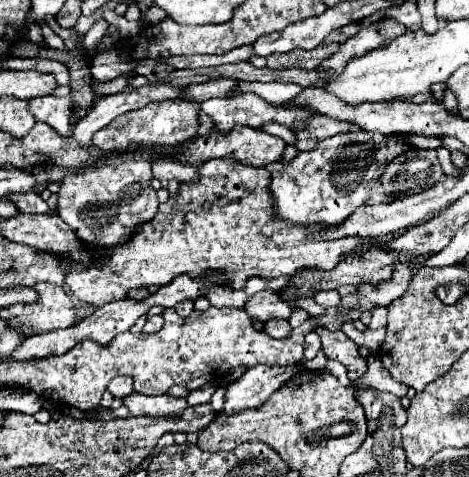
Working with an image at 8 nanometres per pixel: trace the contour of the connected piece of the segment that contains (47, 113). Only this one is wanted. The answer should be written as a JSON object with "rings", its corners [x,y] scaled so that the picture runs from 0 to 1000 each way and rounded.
{"rings":[[[85,201],[64,210],[64,235],[77,252],[98,256],[111,264],[128,285],[154,285],[149,273],[149,235],[154,235],[154,210],[149,201],[124,205],[124,201]]]}

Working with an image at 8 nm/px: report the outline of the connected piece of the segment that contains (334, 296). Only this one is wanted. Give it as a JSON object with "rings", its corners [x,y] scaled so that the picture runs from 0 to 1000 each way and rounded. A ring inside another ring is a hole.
{"rings":[[[712,608],[712,612],[678,612],[670,621],[670,629],[687,642],[687,646],[721,646],[729,637],[729,621]]]}

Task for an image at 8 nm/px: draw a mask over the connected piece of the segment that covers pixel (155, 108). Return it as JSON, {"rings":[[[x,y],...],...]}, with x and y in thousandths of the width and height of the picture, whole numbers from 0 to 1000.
{"rings":[[[414,210],[328,214],[328,218],[316,218],[311,226],[269,235],[252,243],[252,252],[239,252],[226,268],[217,268],[217,277],[200,281],[196,302],[213,310],[217,319],[273,314],[277,306],[337,306],[337,310],[380,306],[418,281],[426,264],[422,235],[426,235],[426,218],[414,218]]]}

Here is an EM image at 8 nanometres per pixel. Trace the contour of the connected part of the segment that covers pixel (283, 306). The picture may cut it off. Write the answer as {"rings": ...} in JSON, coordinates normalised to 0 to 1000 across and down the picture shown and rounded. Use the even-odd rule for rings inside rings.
{"rings":[[[563,608],[563,612],[550,612],[550,616],[529,625],[529,633],[520,637],[520,654],[537,671],[567,675],[567,671],[580,671],[580,667],[614,671],[618,658],[623,658],[623,646],[610,633],[601,633],[601,625],[588,612]]]}

